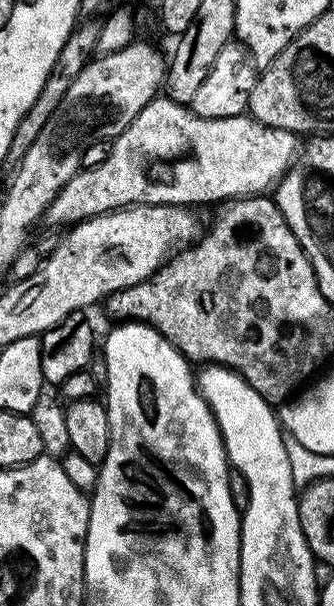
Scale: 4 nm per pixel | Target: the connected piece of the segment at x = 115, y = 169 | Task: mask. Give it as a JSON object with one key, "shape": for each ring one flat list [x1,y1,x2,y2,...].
{"shape":[[156,98,148,107,140,110,136,119,119,136,113,137,108,158,99,168,82,168,63,186,46,210,44,220,45,223,73,226,78,221,101,215,104,212,102,180,114,184,114,192,118,195,111,198,111,209,137,204,195,206,210,204,213,200,229,202,235,198,256,196,273,189,293,165,298,154,294,150,295,140,298,140,297,133,261,124,249,114,209,120,200,118,185,104,178,104,169,98]]}

